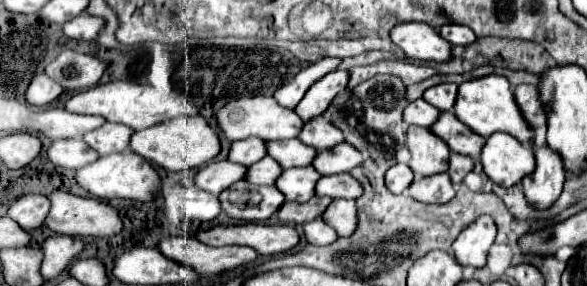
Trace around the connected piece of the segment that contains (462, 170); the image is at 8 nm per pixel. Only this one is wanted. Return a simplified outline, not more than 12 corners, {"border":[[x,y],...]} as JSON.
{"border":[[450,154],[450,174],[454,186],[462,182],[472,168],[472,158]]}

